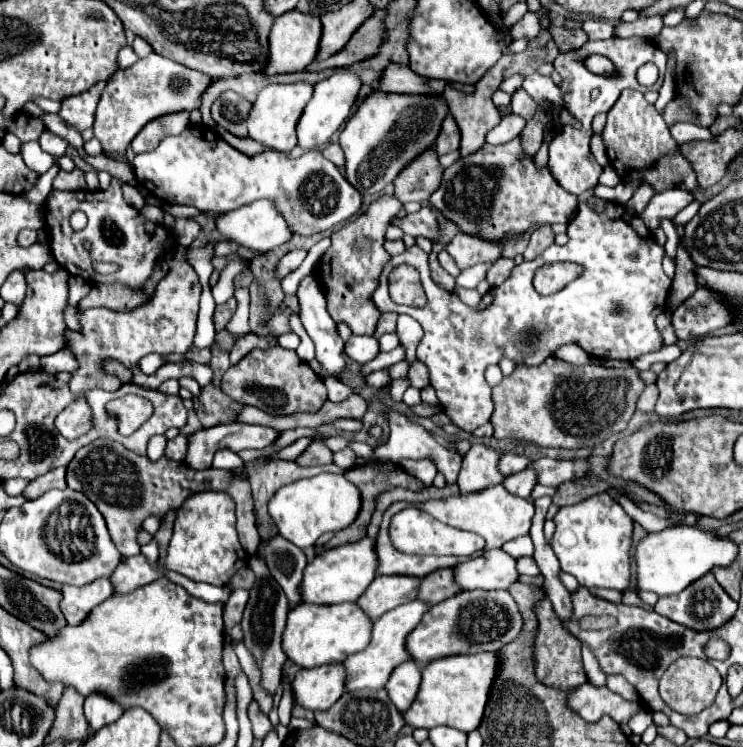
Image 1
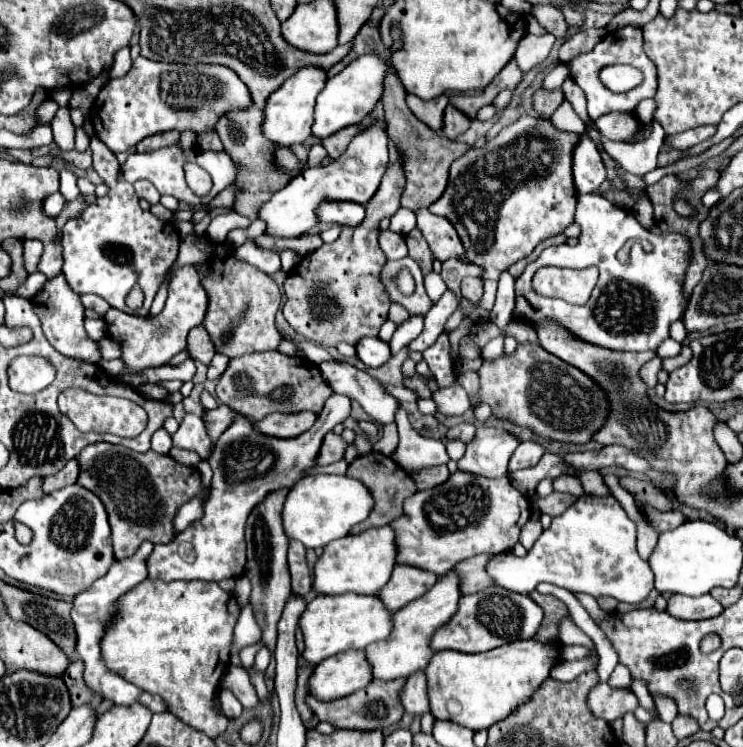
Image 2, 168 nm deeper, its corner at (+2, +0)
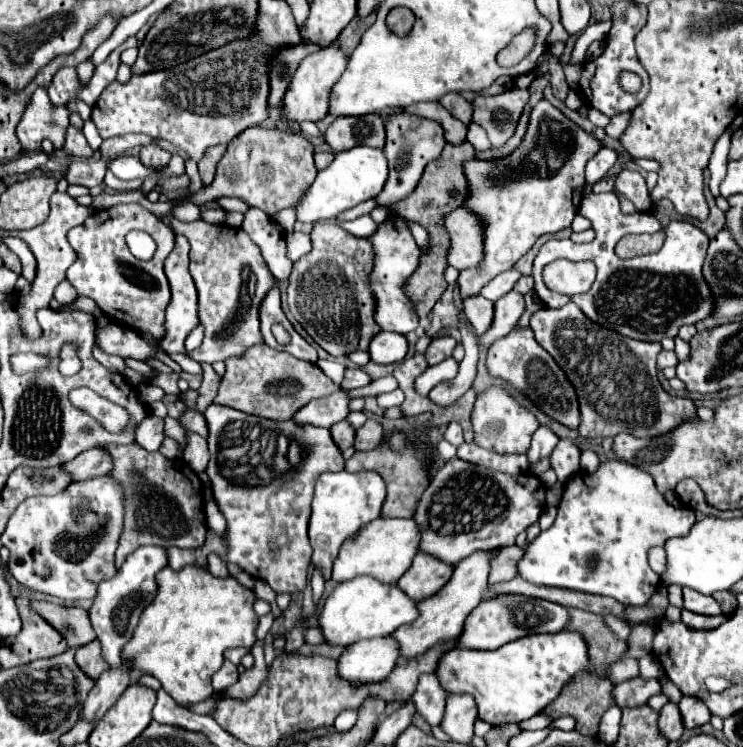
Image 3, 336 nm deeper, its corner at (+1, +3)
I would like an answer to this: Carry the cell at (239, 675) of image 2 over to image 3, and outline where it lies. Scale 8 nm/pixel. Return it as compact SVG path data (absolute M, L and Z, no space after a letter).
M223 662L223 666L213 674L213 688L217 692L223 692L225 688L229 688L231 684L235 684L239 678L239 672L237 672L237 666L231 664L231 662Z

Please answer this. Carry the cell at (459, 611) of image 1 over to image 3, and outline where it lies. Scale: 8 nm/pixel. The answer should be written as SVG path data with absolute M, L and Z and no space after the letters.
M509 594L509 596L497 596L489 600L481 600L481 604L467 616L465 628L459 636L461 648L475 648L475 650L495 650L507 642L513 642L517 638L537 634L537 632L561 632L565 630L569 622L569 612L561 604Z

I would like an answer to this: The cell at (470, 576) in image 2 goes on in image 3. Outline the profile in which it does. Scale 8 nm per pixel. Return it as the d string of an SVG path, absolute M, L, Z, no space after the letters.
M507 546L501 548L495 558L491 560L491 574L489 574L489 584L495 582L505 582L505 580L513 580L517 576L517 562L519 558L523 558L525 548L521 546Z

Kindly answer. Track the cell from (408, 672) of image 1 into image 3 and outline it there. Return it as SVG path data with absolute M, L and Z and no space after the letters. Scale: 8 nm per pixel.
M423 674L413 694L413 702L417 712L427 720L429 726L439 726L439 722L443 720L445 700L447 692L439 684L439 678L435 674Z

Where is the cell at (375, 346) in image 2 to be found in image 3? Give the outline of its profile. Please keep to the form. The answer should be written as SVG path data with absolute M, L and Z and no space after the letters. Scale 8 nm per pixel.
M379 332L369 346L369 356L377 364L397 364L407 356L409 344L403 334Z

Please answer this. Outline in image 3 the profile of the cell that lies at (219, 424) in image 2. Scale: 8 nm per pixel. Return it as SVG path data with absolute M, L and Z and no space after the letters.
M187 410L185 414L181 414L177 418L177 422L181 424L181 428L185 428L187 432L195 432L203 438L207 438L207 422L205 422L205 416L195 412L195 410Z

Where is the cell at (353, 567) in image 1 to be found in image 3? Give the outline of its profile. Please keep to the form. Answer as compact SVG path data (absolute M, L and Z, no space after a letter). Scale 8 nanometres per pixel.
M377 518L363 526L353 538L349 538L333 564L333 580L345 582L355 576L373 576L385 584L395 584L403 572L409 570L415 554L419 552L421 530L407 518Z

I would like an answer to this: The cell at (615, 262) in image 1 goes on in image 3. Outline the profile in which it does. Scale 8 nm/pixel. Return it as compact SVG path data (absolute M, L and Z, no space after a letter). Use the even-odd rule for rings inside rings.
M613 192L607 194L591 194L581 200L579 214L589 218L593 230L597 232L595 240L589 244L575 244L571 240L549 240L541 246L535 264L533 264L533 278L535 290L539 300L547 308L561 308L569 300L573 300L593 322L625 334L635 340L645 342L661 342L665 336L675 338L683 324L697 324L711 316L715 310L715 300L711 298L711 288L703 278L703 258L707 254L709 238L703 230L693 226L691 222L669 222L663 226L651 212L635 212L631 216L621 214L619 200ZM631 232L665 232L663 248L655 254L637 256L631 260L623 260L615 254L615 244ZM557 258L567 260L591 260L597 266L597 278L589 292L563 296L549 290L543 282L543 266Z

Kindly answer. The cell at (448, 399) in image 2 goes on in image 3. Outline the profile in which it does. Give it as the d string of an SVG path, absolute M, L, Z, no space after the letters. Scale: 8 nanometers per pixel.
M511 290L511 292L505 294L503 298L499 298L499 300L495 302L493 326L491 326L491 330L487 330L483 336L479 336L479 340L481 340L485 346L491 346L493 340L509 334L511 328L515 326L515 322L521 318L523 308L525 308L523 294L519 294L519 292L515 292L515 290Z

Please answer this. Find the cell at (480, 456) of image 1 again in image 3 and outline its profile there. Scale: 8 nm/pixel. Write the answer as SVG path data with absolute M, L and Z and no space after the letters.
M491 386L481 394L477 394L471 412L471 424L473 424L475 444L499 454L525 454L529 450L533 432L541 426L539 420L525 406L521 406L511 394L507 394L499 386Z

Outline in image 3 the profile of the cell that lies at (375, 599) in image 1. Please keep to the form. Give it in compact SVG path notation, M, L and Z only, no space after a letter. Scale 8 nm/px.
M419 552L411 564L411 568L399 578L397 586L405 590L409 598L415 602L429 598L439 588L447 584L447 580L453 574L453 566L439 562L435 556Z

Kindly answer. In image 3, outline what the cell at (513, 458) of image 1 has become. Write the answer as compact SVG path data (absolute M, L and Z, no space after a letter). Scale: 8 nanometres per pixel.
M539 426L539 430L533 434L533 440L531 440L531 448L527 452L527 458L529 462L537 462L545 456L551 454L551 450L557 446L559 438L555 432L551 432L547 426Z

